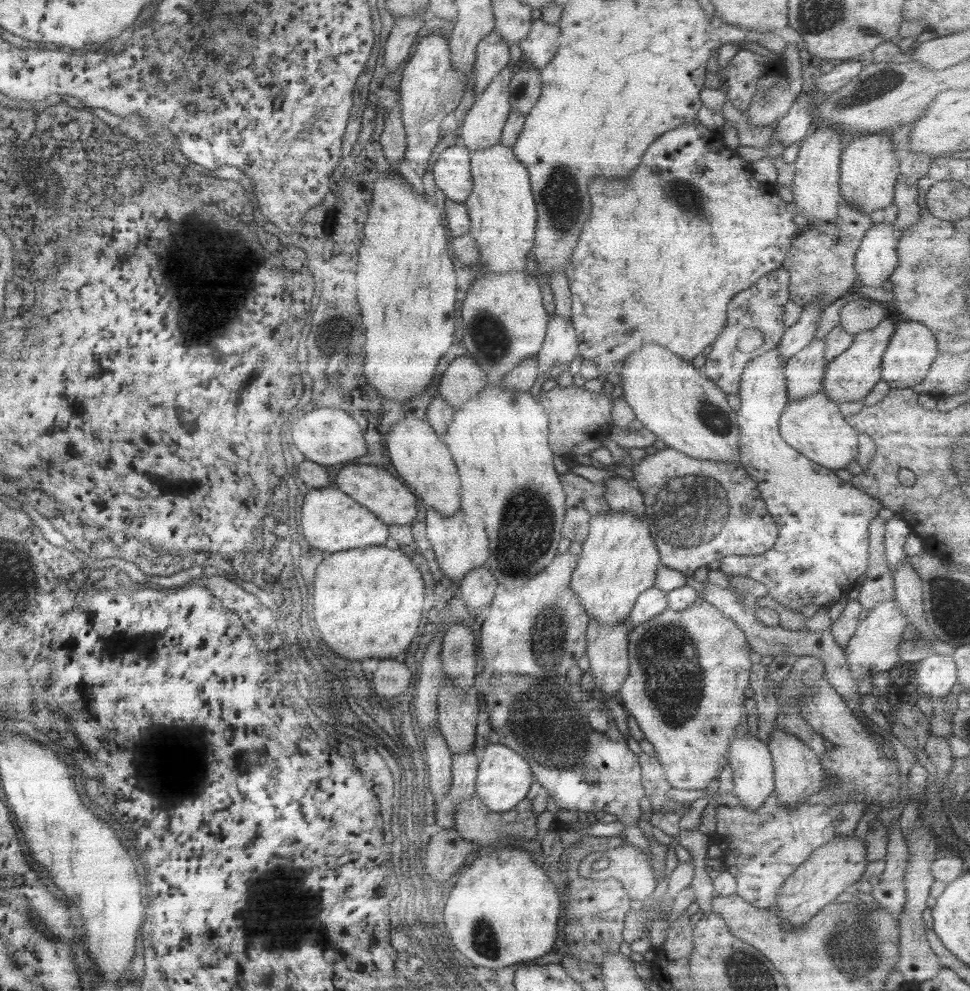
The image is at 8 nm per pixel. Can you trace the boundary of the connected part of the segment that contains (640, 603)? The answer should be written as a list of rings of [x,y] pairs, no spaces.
[[[657,587],[639,593],[625,622],[629,628],[637,627],[666,609],[665,593]]]

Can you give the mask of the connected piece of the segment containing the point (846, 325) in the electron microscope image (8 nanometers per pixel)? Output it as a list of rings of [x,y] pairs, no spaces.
[[[859,297],[843,304],[838,312],[838,325],[847,334],[854,335],[875,328],[875,325],[885,318],[886,309],[887,305],[879,301]]]

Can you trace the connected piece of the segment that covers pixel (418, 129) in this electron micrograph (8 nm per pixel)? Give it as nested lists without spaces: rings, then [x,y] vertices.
[[[430,33],[422,37],[410,55],[403,66],[399,83],[398,106],[406,142],[403,160],[422,178],[427,170],[431,150],[444,134],[441,130],[441,120],[453,111],[461,100],[466,76],[451,67],[447,41],[441,33]]]

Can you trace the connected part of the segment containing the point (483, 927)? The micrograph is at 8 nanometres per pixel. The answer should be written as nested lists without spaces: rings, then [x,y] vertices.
[[[512,844],[498,846],[496,849],[485,851],[485,854],[479,852],[479,854],[473,858],[471,864],[467,864],[467,866],[459,870],[451,884],[453,884],[453,888],[449,888],[449,896],[447,896],[447,902],[445,902],[445,906],[443,906],[443,922],[445,922],[449,940],[451,940],[451,944],[455,946],[455,950],[461,952],[471,964],[483,966],[483,968],[503,968],[503,966],[511,966],[511,964],[519,964],[519,962],[529,962],[529,960],[539,958],[539,956],[543,956],[543,954],[551,950],[553,941],[558,933],[557,920],[559,920],[559,912],[561,912],[561,900],[559,900],[557,887],[555,887],[551,879],[545,875],[543,868],[536,865],[530,851],[521,849],[519,845],[514,848]]]

